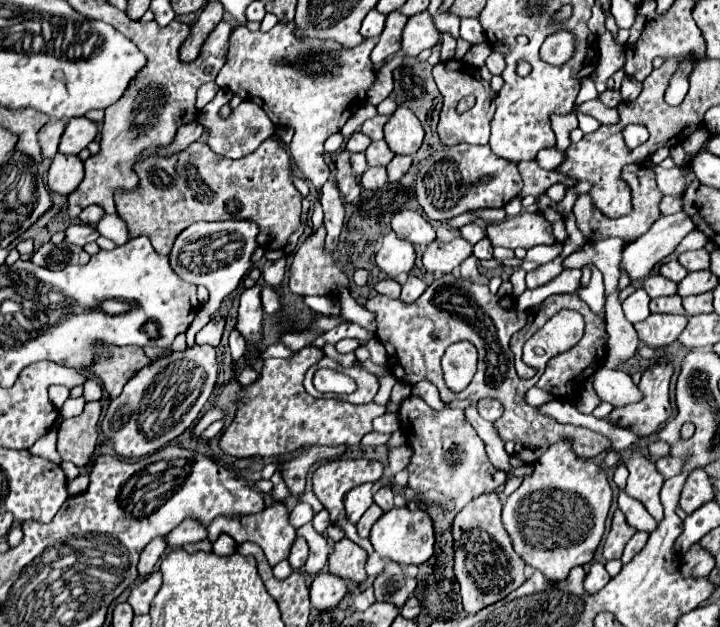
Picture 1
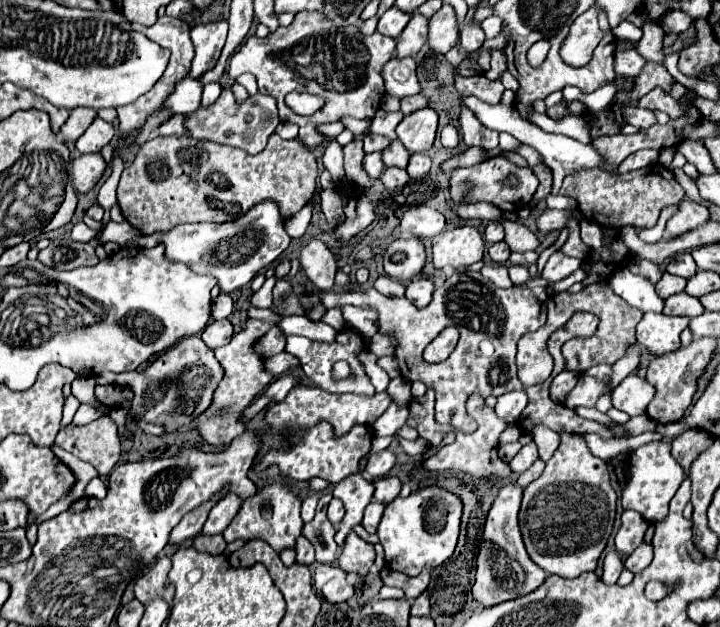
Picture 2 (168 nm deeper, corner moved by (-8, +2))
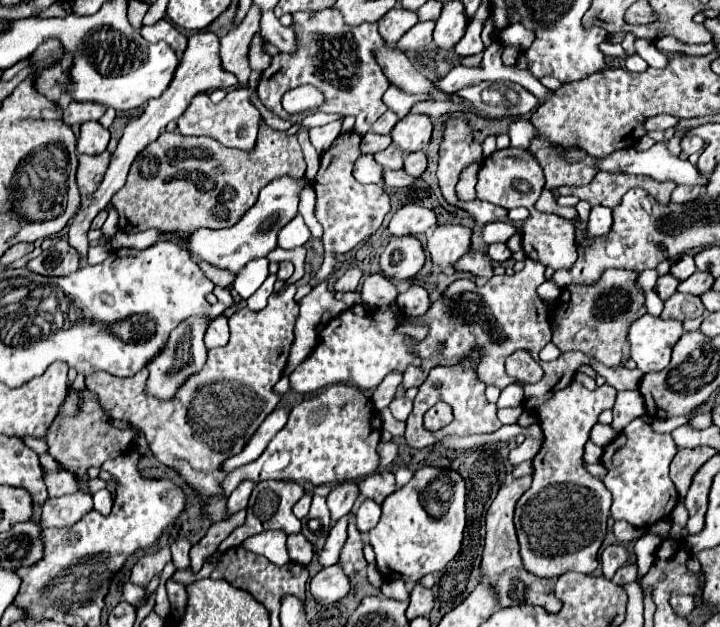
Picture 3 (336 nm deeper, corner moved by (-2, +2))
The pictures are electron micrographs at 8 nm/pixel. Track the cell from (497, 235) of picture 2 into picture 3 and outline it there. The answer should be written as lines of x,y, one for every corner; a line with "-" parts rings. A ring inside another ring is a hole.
491,222
491,224
483,226
483,240
487,244
507,242
515,232
517,232
517,228
511,226
509,222

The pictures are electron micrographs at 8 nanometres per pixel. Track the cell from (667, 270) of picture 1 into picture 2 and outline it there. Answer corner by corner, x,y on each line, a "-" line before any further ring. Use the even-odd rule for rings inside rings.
679,252
677,256
671,258
671,262
665,268
667,272
675,274
675,276
683,276
683,278
691,278
697,272
697,264
691,256
691,252

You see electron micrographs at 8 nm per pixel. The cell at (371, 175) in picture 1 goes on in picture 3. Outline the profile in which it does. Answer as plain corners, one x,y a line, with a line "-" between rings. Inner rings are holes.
385,170
383,172
383,180
391,188
403,188
403,186
411,186
415,178
405,174
405,170

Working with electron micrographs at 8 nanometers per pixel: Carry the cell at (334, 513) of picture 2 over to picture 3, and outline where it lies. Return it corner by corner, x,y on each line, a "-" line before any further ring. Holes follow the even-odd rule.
345,482
345,484
337,484
331,494
327,496
327,506
331,512
331,520
337,522
341,516
349,514
353,504
357,500
357,488
353,482

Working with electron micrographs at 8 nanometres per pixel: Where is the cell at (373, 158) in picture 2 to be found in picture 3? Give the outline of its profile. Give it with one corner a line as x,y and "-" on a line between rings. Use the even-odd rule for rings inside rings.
359,156
353,168
353,176
363,184
377,184
383,178
383,168
375,162
373,156

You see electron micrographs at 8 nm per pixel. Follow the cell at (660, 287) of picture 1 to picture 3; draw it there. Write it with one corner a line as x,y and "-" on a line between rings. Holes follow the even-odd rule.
671,274
659,276
657,286
655,286
655,292
659,294
659,298
661,298
661,300
667,300
667,298
677,290
677,284
679,284
679,280
677,280
677,278
673,278

